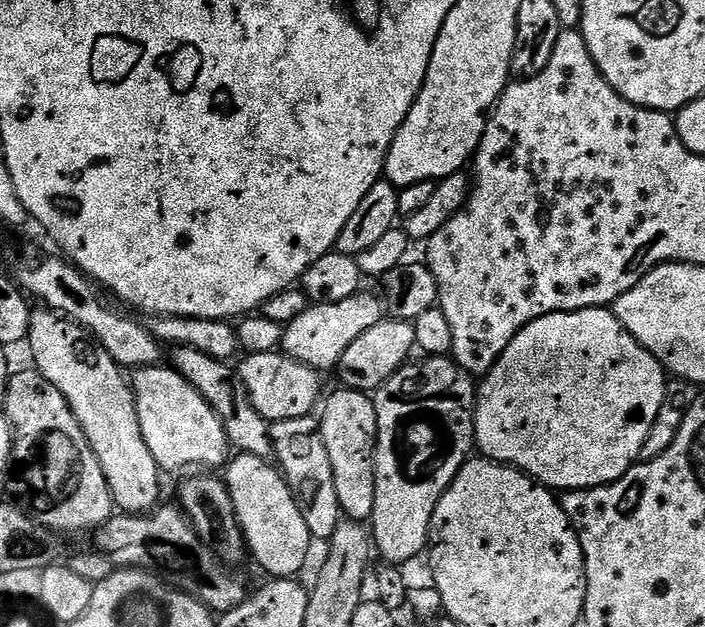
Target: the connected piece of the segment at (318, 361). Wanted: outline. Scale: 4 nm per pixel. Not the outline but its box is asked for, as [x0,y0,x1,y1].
[282,290,385,374]

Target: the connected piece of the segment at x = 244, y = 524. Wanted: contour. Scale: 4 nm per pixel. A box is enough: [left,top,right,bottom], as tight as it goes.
[222,454,314,577]

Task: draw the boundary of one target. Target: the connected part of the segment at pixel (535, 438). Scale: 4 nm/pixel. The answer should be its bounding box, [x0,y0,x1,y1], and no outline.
[475,308,666,490]

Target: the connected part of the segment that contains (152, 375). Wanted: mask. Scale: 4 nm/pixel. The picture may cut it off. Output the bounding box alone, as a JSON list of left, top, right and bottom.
[130,366,230,473]

